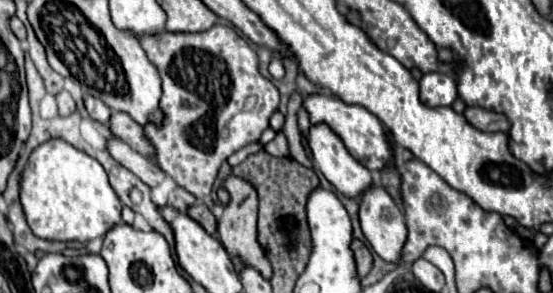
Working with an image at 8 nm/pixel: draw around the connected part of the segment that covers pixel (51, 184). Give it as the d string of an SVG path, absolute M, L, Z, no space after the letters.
M49 139L41 143L33 153L29 155L29 161L25 169L21 171L21 205L27 217L27 223L31 231L41 237L41 239L51 239L51 241L79 241L87 243L97 237L105 237L105 233L121 223L121 201L117 199L115 191L111 189L105 169L101 163L93 157L89 157L85 151L75 149L71 143L63 139Z

